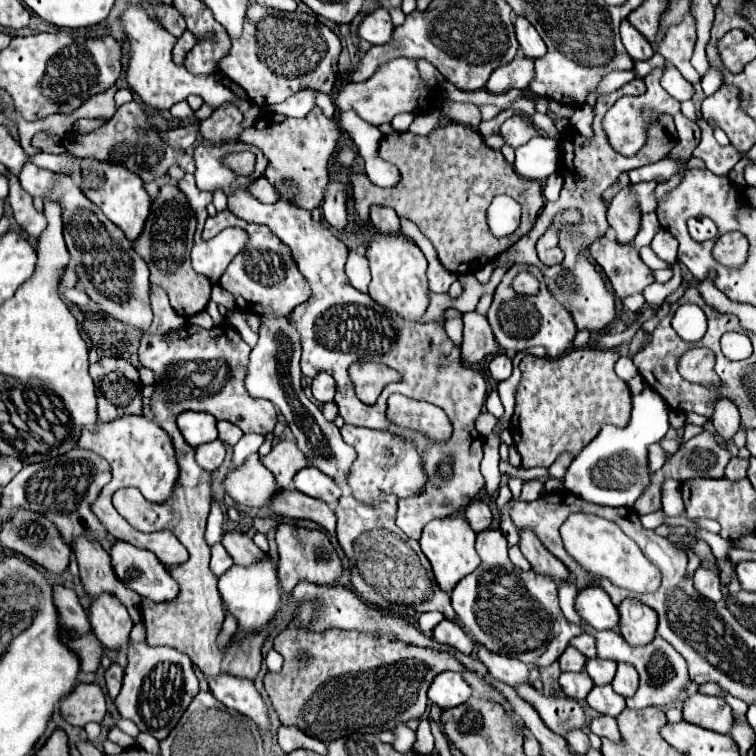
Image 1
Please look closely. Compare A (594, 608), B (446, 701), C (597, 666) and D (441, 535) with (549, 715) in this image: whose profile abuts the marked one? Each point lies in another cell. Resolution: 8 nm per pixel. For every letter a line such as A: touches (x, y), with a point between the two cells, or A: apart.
A: apart
B: apart
C: apart
D: apart

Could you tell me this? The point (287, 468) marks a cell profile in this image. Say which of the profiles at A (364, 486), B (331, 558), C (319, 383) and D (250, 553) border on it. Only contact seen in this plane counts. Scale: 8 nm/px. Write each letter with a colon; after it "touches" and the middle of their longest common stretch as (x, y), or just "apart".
A: apart
B: apart
C: apart
D: apart

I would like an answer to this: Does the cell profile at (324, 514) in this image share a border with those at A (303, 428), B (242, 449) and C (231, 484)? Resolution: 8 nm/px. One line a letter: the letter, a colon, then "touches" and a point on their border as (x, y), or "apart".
A: apart
B: apart
C: touches (272, 497)

